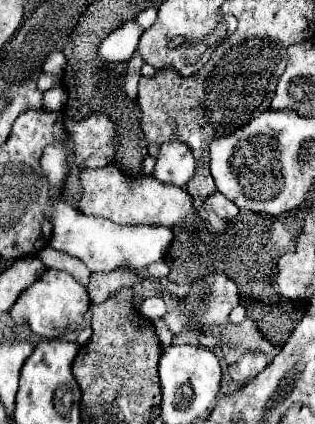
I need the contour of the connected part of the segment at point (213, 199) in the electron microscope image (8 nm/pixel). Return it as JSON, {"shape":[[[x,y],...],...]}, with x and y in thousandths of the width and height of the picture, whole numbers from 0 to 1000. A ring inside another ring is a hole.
{"shape":[[[673,455],[648,469],[648,479],[660,479],[711,521],[737,521],[756,507],[756,488],[743,479],[730,479],[717,465],[705,465],[705,455]]]}

